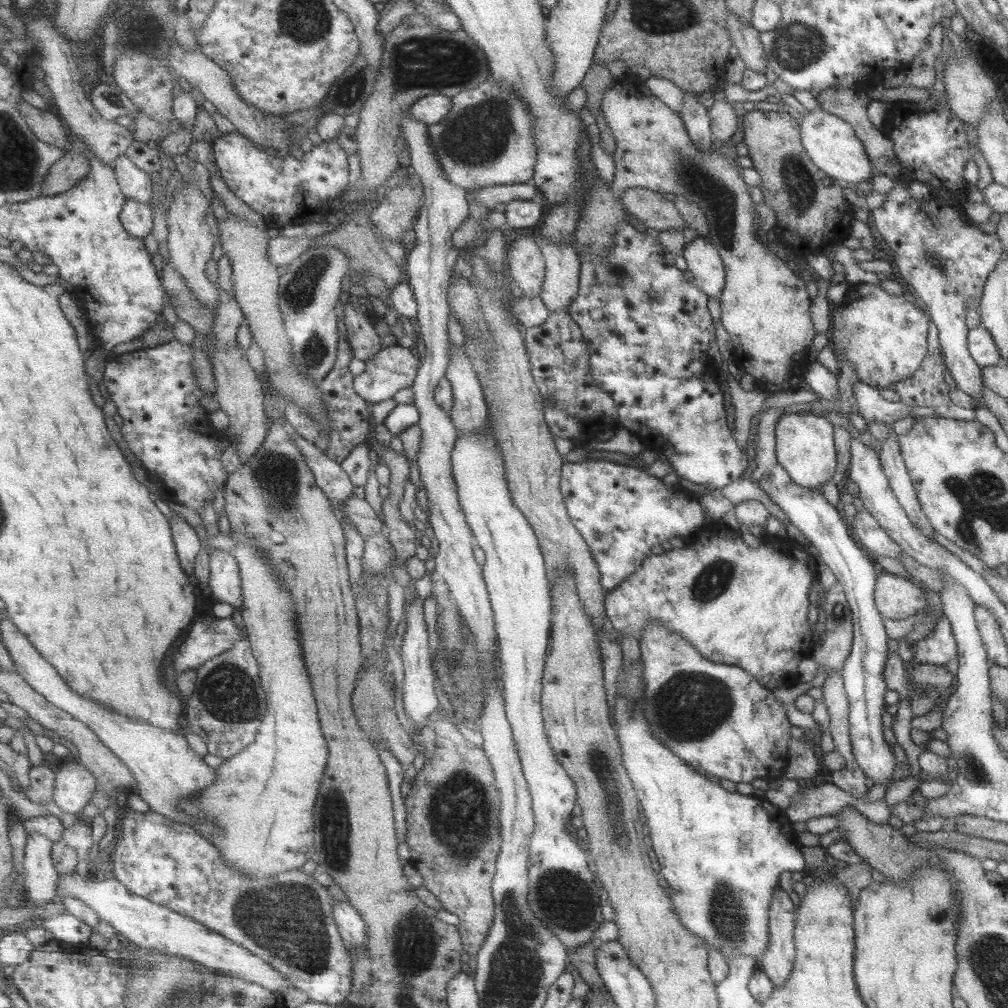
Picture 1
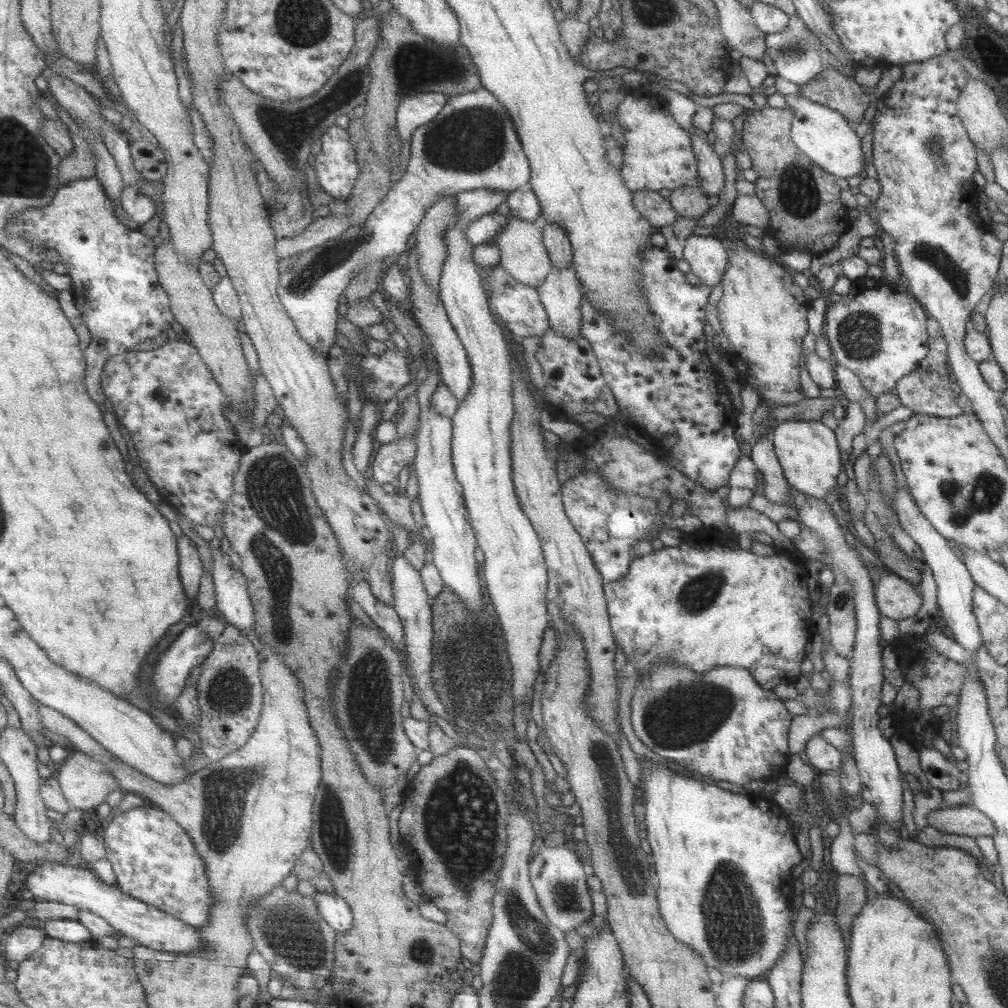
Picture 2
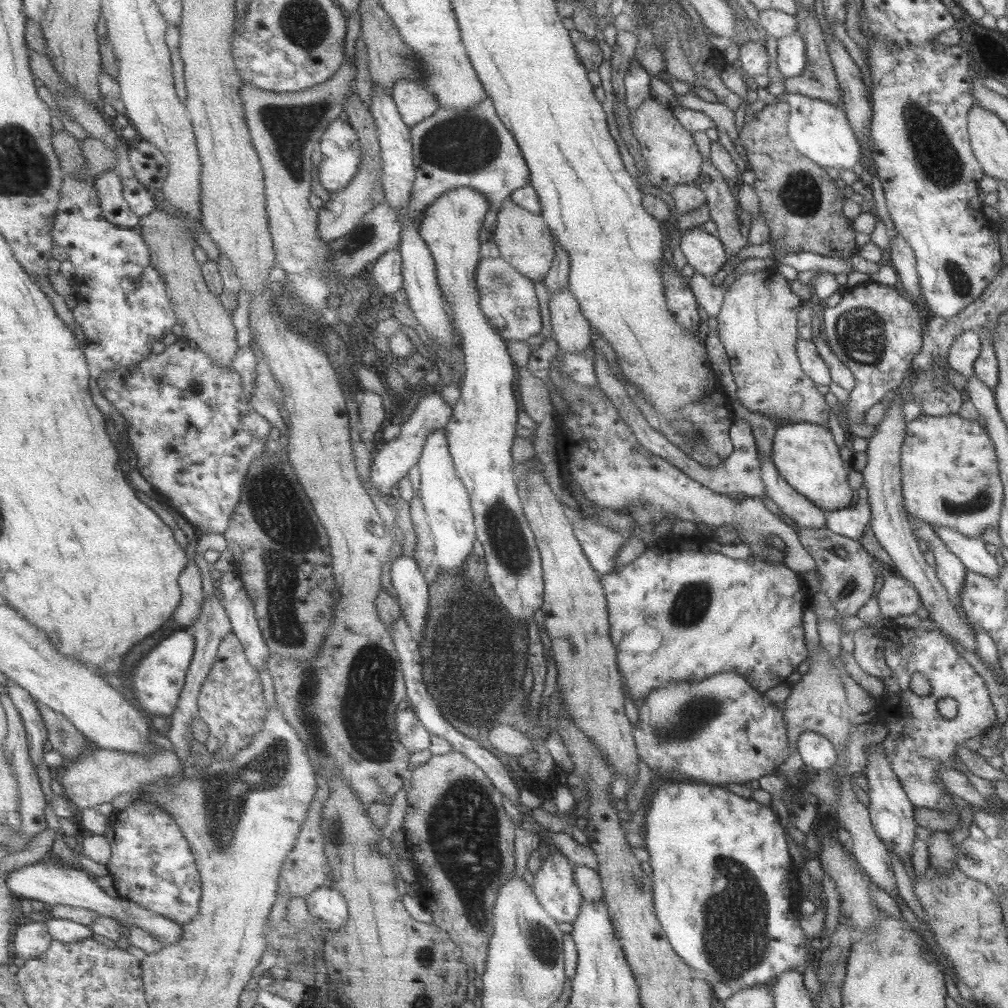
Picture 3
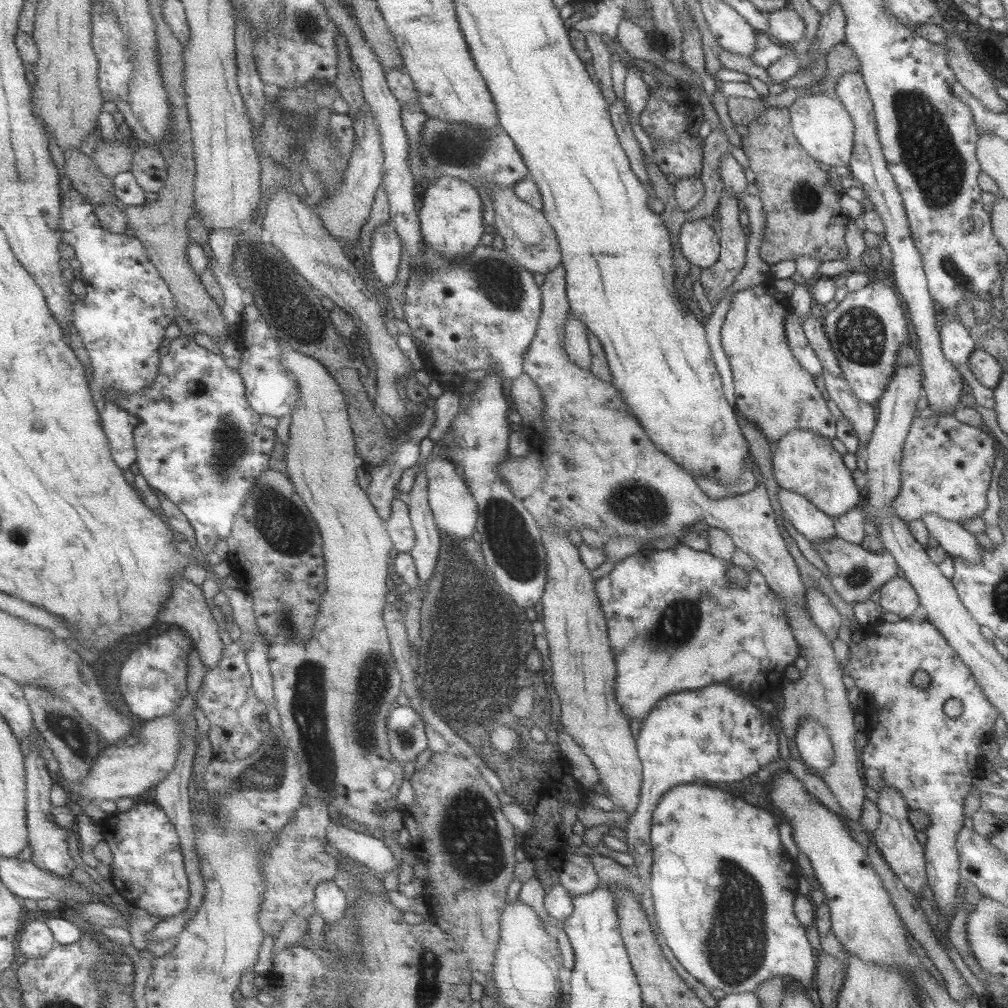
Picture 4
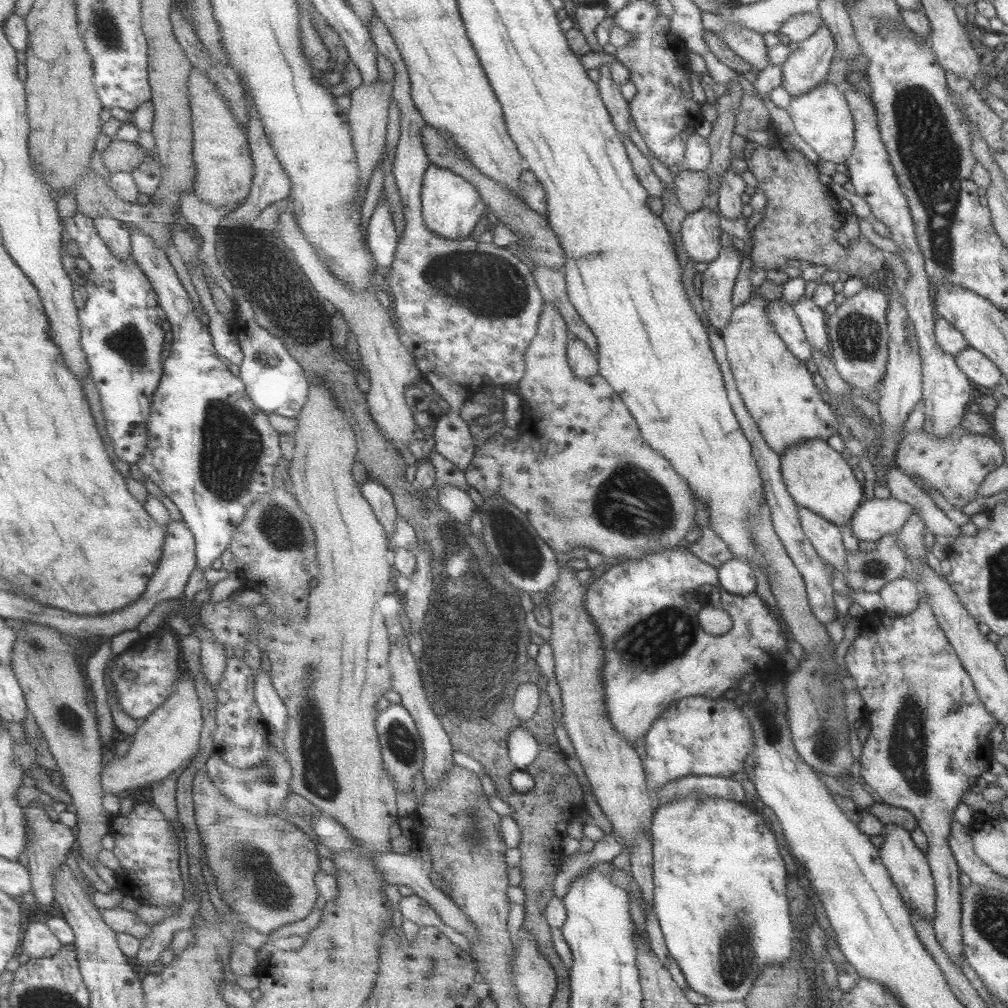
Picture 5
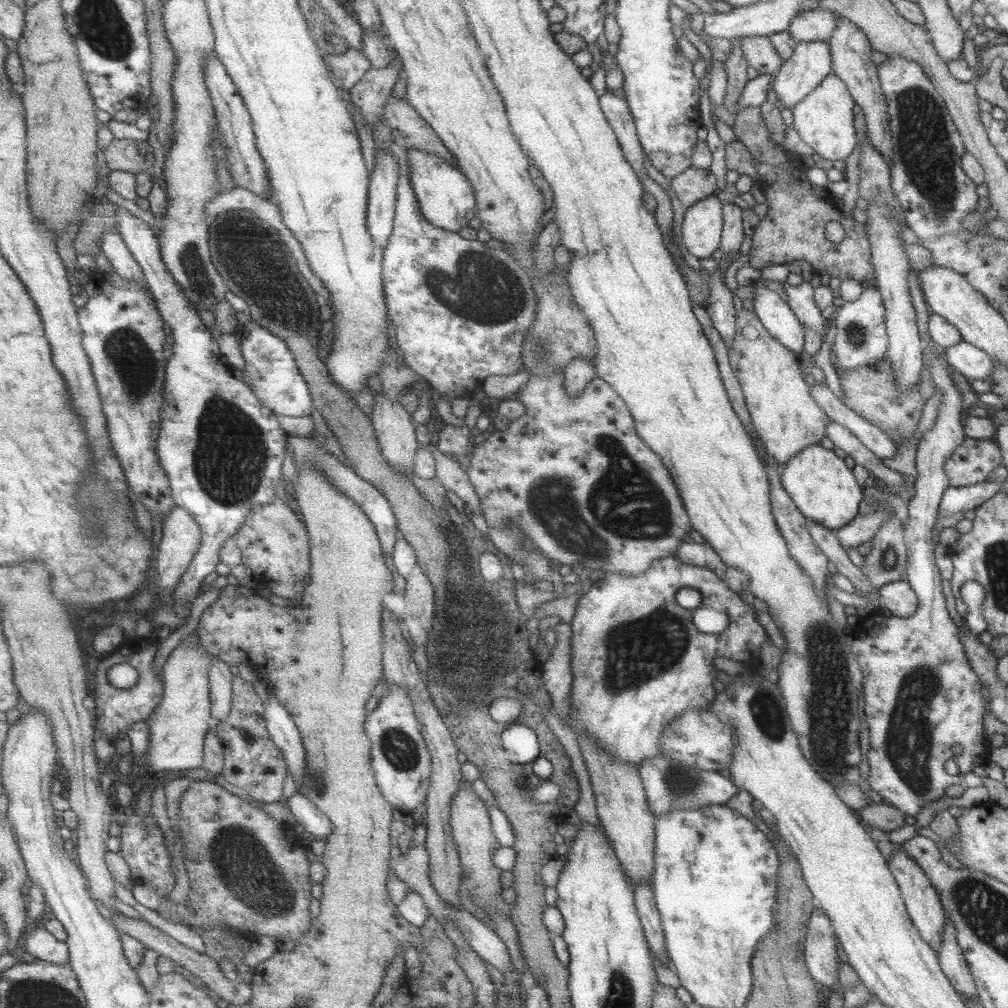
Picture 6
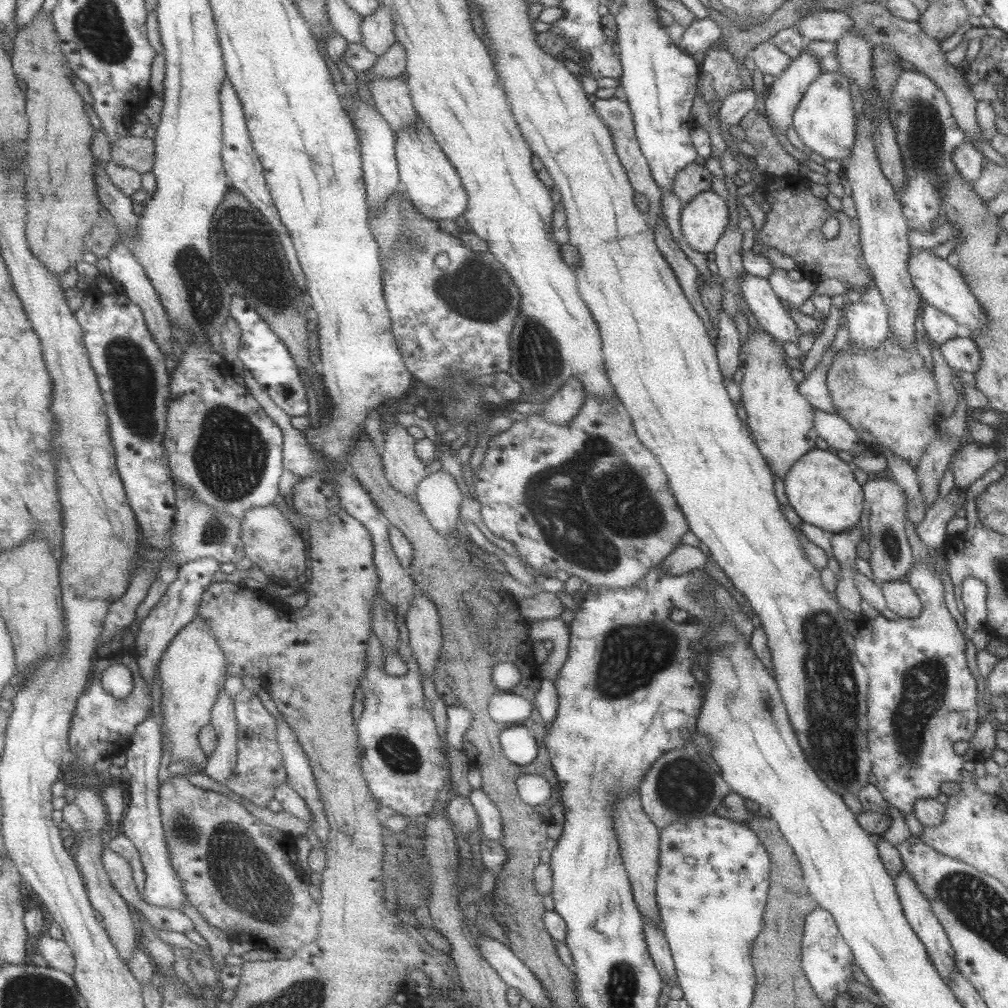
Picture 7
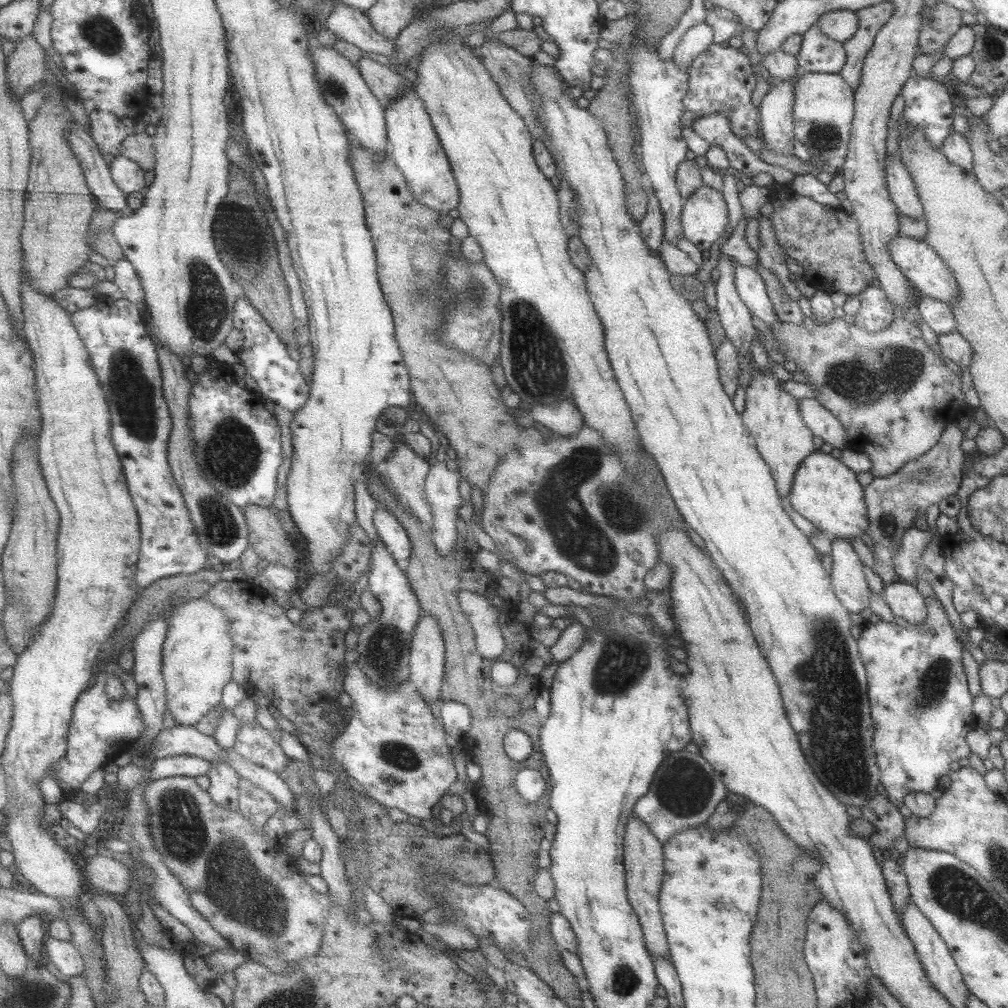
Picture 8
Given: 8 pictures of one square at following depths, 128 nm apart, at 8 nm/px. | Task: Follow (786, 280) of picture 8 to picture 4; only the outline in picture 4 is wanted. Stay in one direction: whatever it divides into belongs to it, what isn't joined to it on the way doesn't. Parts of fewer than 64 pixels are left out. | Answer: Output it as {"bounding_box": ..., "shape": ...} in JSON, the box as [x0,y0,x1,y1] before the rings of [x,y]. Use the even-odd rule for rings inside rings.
{"bounding_box":[800,313,842,378],"shape":[[[809,313],[803,320],[800,320],[800,325],[822,368],[834,377],[842,378],[839,363],[831,350],[829,339],[822,327],[821,318],[815,318],[813,314]]]}

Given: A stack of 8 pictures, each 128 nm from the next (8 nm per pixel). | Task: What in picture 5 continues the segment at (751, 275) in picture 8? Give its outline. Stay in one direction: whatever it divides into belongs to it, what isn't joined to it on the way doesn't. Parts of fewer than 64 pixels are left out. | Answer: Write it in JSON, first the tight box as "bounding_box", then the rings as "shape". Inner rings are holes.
{"bounding_box":[766,298,812,363],"shape":[[[781,298],[771,300],[766,304],[766,315],[787,350],[804,363],[808,361],[812,346],[806,341],[802,326],[791,304]]]}

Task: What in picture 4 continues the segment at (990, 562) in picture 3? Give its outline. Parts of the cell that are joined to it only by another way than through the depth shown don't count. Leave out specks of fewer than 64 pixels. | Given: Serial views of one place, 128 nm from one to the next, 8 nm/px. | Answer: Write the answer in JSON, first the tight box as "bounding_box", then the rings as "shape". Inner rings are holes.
{"bounding_box":[921,514,981,563],"shape":[[[933,514],[921,516],[921,522],[927,529],[928,536],[937,541],[938,546],[947,554],[963,557],[972,563],[980,563],[981,546],[973,534],[949,520],[943,520]]]}

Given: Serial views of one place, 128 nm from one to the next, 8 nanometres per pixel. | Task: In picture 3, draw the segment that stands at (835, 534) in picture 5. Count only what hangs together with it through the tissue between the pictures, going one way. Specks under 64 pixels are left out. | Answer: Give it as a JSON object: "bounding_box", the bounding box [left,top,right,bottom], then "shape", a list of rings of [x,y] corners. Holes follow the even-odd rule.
{"bounding_box":[758,458,827,530],"shape":[[[771,458],[758,459],[765,495],[777,505],[784,519],[799,530],[824,528],[827,512],[809,503],[801,494],[790,488],[777,473]]]}

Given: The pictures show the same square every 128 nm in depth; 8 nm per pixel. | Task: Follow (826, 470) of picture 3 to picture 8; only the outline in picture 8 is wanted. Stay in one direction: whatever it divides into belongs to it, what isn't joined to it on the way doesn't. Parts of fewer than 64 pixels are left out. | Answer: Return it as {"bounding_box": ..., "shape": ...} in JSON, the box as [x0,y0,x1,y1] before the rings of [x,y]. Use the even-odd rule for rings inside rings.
{"bounding_box":[786,450,870,540],"shape":[[[816,450],[805,457],[797,467],[786,498],[797,514],[807,519],[828,537],[853,540],[867,534],[870,526],[867,522],[863,496],[864,491],[856,480],[855,472],[851,472],[841,461],[830,454],[822,454]]]}

